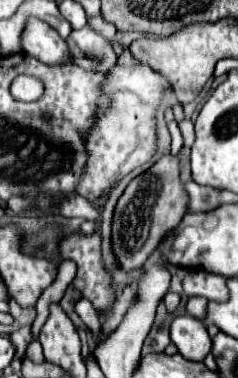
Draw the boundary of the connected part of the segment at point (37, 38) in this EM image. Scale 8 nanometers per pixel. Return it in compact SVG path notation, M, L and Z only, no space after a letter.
M29 21L25 27L25 41L23 41L25 53L37 57L41 63L47 65L69 65L71 63L71 51L65 39L59 37L59 33L45 25L43 21Z

